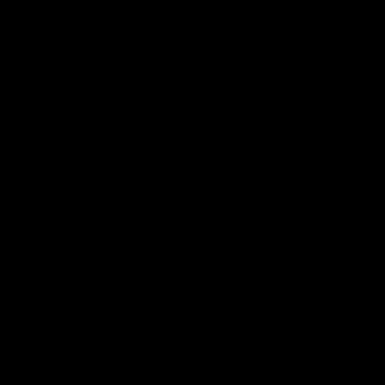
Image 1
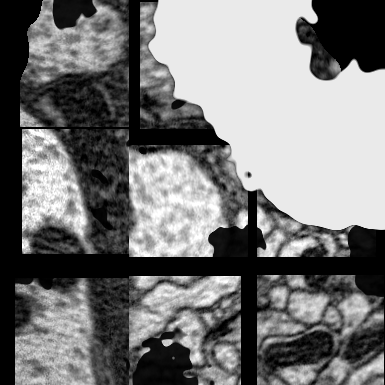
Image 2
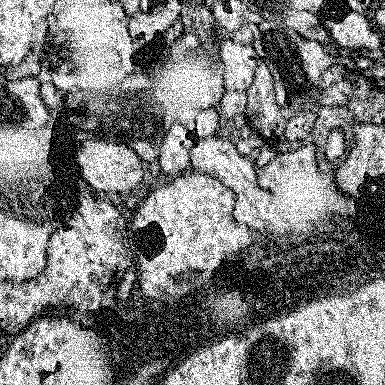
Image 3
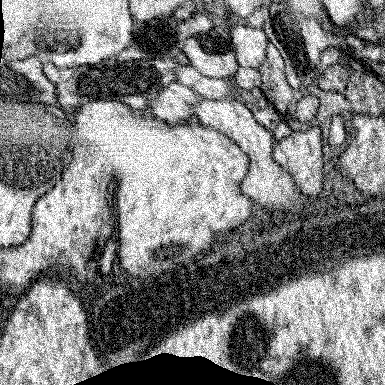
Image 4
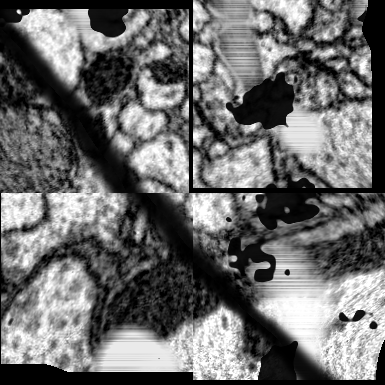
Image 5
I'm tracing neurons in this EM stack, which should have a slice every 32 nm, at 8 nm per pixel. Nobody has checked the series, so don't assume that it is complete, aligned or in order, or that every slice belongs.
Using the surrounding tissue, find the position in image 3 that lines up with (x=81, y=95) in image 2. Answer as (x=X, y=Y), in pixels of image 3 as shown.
(x=118, y=350)

